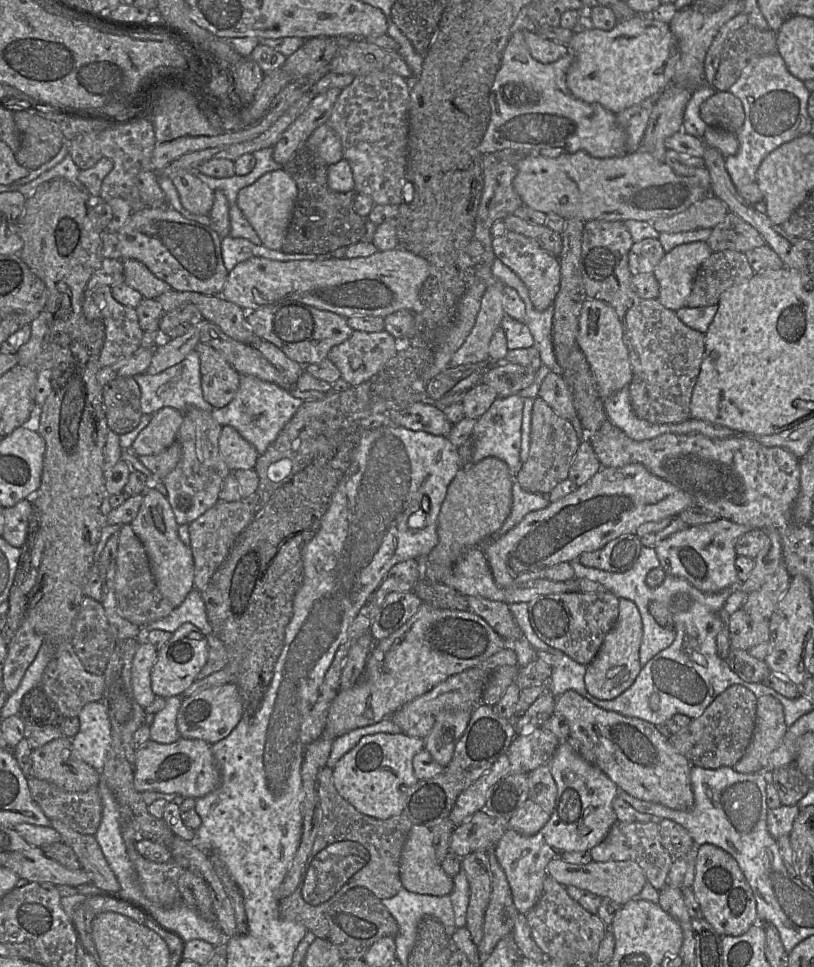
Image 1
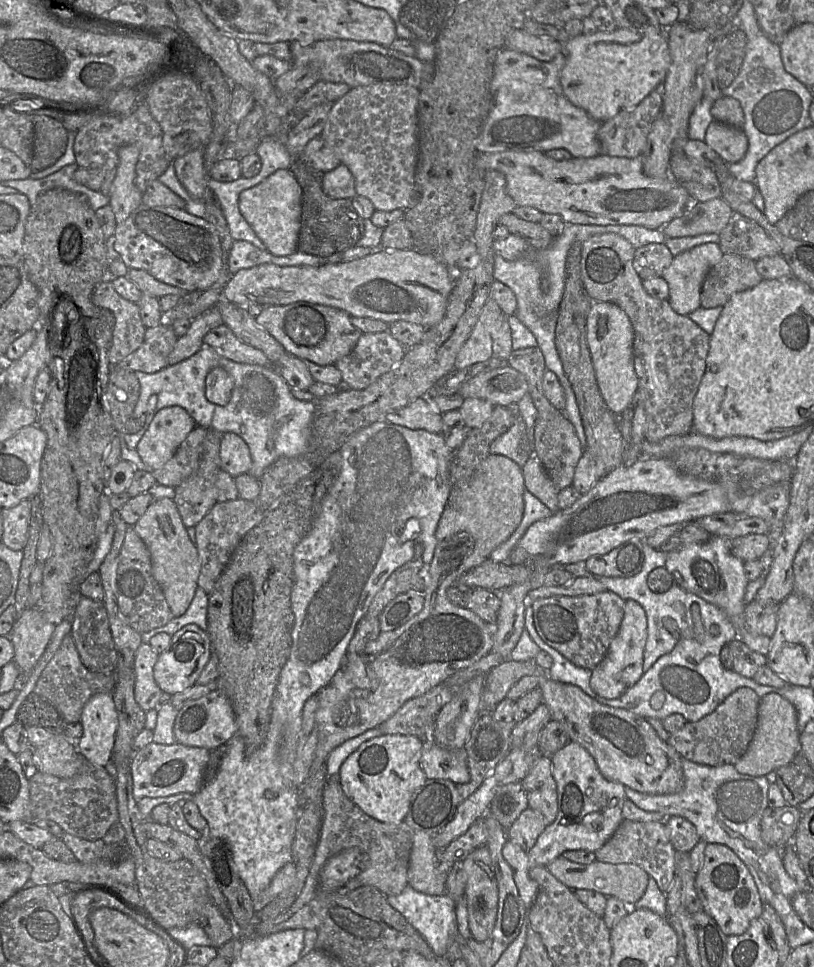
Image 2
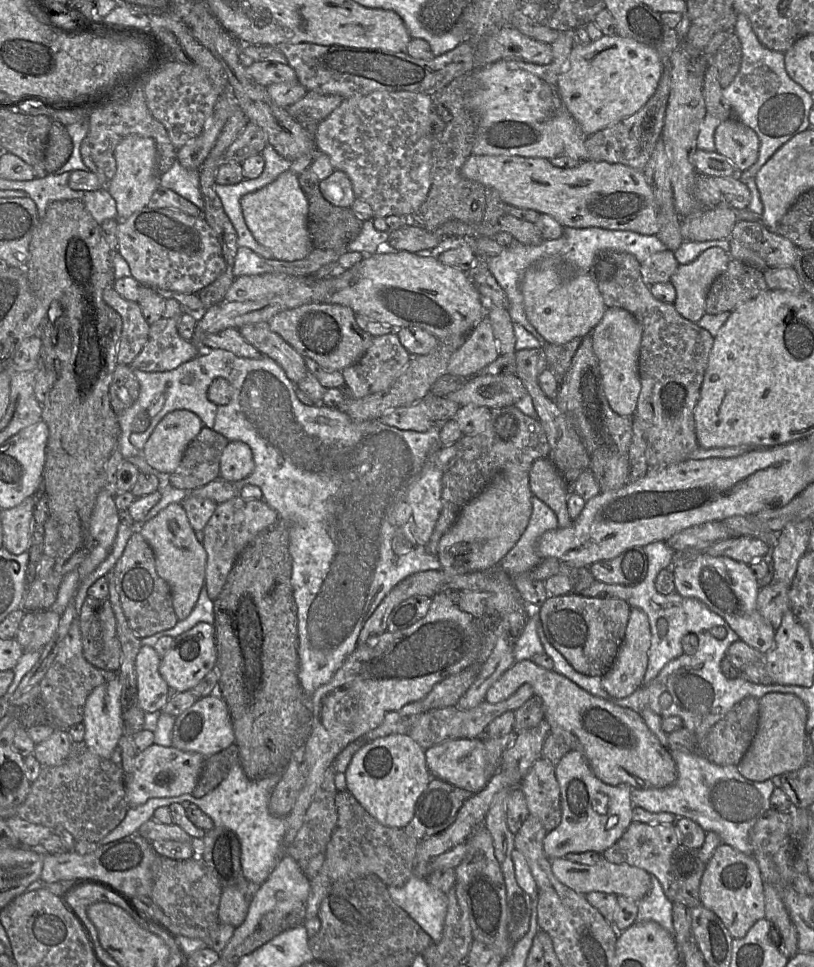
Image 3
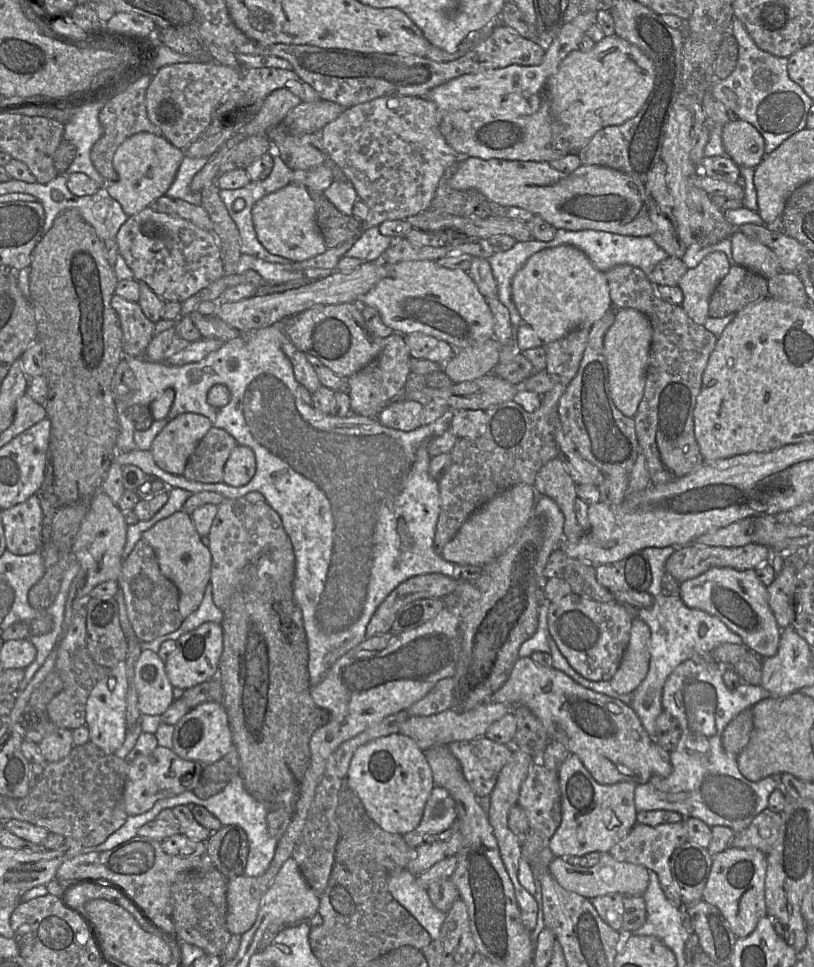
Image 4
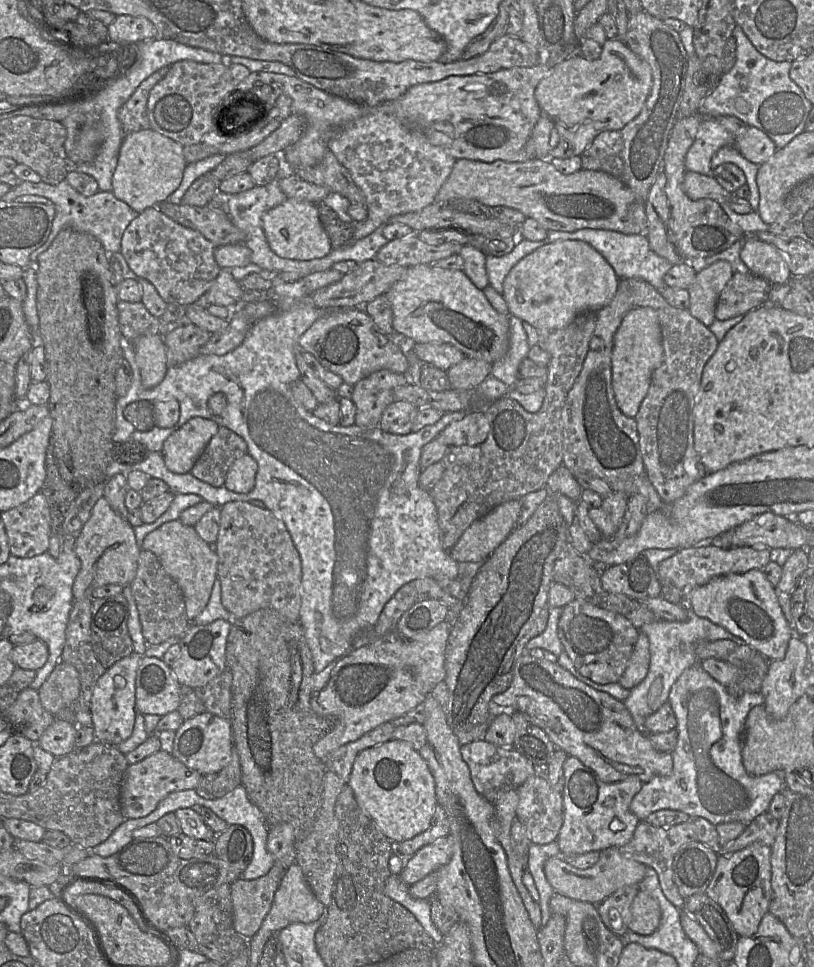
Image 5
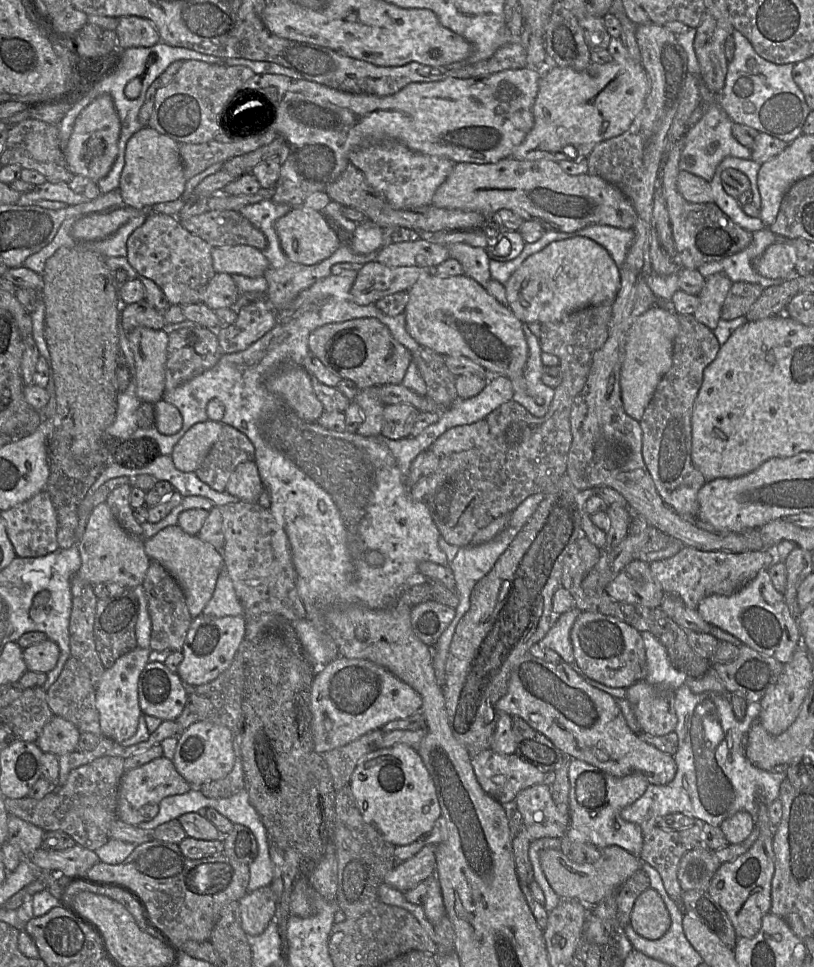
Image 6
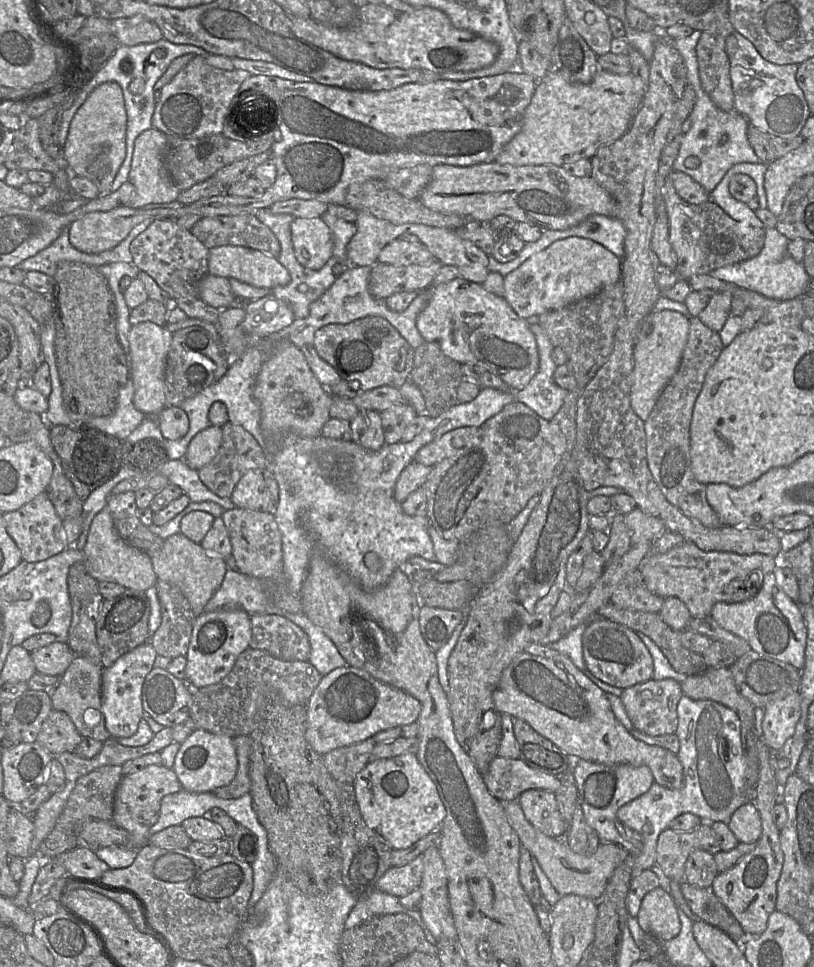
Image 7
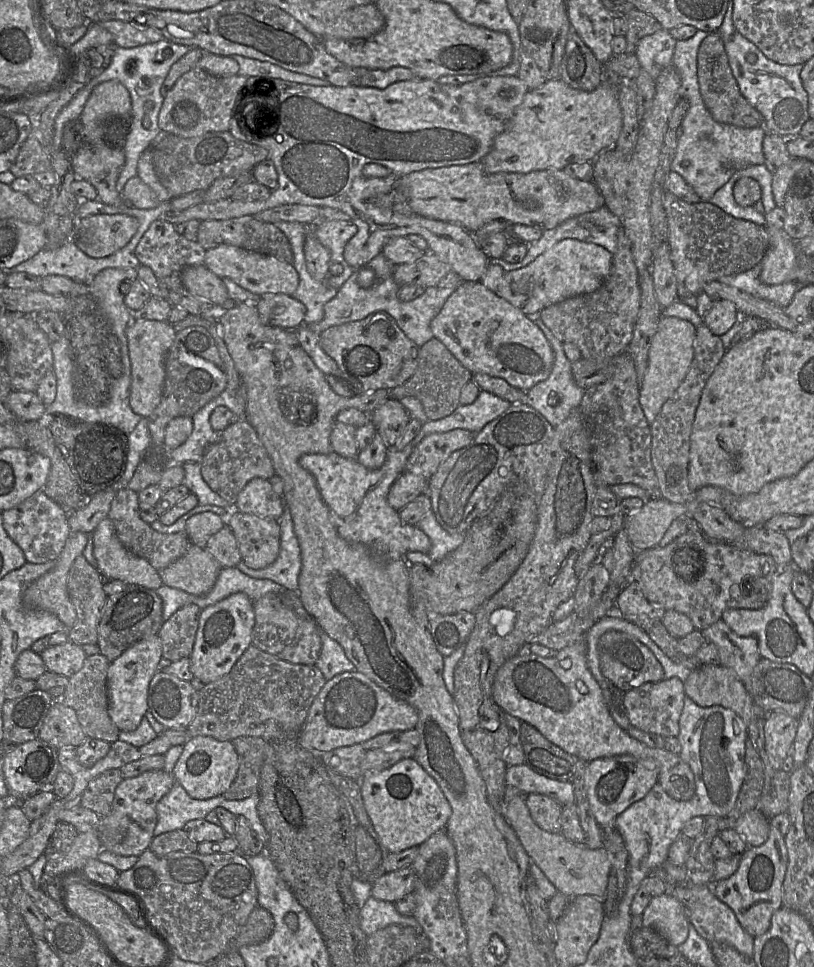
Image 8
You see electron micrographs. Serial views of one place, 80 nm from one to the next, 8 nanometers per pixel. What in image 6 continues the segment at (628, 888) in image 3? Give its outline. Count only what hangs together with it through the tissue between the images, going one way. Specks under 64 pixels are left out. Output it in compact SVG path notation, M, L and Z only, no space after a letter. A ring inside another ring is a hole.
M617 845L602 849L599 860L591 864L575 863L561 849L541 851L540 863L550 886L561 899L577 899L589 907L594 907L607 895L618 891L622 884L642 869L643 864L639 857Z

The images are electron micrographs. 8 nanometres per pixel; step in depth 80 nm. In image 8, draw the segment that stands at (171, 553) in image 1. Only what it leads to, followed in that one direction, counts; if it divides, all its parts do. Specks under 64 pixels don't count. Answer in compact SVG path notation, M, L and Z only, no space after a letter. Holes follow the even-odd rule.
M191 544L184 556L158 572L164 585L200 596L212 589L221 570L205 548Z

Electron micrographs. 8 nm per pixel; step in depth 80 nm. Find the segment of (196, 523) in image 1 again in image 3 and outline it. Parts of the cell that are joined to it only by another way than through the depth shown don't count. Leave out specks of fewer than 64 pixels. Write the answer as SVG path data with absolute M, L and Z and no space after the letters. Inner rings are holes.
M236 496L218 504L203 531L195 531L198 541L203 544L207 553L205 588L212 601L219 597L227 577L243 549L278 520L278 513L264 500L245 500Z

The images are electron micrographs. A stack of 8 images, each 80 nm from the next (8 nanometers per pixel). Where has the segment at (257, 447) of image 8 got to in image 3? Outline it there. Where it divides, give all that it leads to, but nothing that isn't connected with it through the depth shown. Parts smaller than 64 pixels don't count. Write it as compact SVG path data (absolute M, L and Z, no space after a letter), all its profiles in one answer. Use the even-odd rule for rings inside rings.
M203 427L187 445L179 466L168 476L168 485L191 491L220 477L221 454L229 440Z

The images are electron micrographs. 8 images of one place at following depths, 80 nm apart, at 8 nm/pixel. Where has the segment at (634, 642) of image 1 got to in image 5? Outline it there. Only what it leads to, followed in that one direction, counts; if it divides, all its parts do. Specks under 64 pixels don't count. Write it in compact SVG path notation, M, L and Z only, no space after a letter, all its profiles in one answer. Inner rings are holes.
M639 632L632 655L618 683L624 688L632 690L645 679L649 666L649 640L643 632Z

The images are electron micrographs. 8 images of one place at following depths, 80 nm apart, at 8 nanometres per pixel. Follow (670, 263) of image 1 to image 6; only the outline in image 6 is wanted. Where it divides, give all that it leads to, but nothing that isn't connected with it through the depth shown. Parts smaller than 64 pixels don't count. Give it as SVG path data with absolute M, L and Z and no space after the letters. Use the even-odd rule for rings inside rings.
M724 273L712 274L706 278L704 287L698 295L699 306L693 315L698 322L712 331L721 319L721 309L732 283Z

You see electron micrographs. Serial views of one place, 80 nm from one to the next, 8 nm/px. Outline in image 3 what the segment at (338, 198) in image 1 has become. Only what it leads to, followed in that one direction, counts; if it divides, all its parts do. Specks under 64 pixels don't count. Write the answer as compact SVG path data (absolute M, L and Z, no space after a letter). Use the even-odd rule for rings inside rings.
M305 170L298 175L299 184L305 193L308 208L308 231L313 244L313 249L320 250L347 250L347 247L359 236L362 231L363 221L352 210L335 206L321 193L317 176L310 170Z

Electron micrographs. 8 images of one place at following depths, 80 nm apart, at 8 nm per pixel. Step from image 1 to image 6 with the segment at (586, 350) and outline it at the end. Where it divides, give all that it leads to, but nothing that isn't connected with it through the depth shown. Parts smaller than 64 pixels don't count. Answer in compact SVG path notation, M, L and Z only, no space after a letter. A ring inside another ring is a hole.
M654 305L634 320L627 333L620 376L621 399L626 414L638 422L651 401L658 383L672 366L673 343L679 332L677 315Z

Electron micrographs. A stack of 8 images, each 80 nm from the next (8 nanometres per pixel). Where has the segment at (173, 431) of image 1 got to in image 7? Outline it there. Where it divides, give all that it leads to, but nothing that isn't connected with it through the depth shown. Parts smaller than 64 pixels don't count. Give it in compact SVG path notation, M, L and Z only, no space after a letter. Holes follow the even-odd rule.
M211 425L192 438L183 460L190 468L200 470L215 457L221 443L222 428Z

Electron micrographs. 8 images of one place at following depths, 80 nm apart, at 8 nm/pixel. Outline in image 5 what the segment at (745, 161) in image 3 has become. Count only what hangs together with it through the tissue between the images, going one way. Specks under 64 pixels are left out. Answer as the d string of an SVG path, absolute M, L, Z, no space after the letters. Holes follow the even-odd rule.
M749 125L744 132L734 136L734 147L745 159L757 165L766 162L777 151L764 132Z

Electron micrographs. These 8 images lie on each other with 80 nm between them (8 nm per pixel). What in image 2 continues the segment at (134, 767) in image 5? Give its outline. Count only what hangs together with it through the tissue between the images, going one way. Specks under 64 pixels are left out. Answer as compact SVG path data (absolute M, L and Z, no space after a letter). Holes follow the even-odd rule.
M152 742L132 758L133 795L138 801L144 797L166 797L179 793L197 793L205 782L210 750L180 743L164 745Z

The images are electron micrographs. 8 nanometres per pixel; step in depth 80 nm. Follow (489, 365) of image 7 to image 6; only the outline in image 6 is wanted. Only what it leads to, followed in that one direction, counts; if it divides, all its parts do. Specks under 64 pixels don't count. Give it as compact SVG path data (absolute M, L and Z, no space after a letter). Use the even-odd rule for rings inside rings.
M436 272L422 274L408 290L409 300L405 307L406 330L423 347L444 356L465 356L482 366L490 376L504 376L512 385L523 375L528 358L528 345L520 321L512 310L499 303L495 297L474 279L465 274L440 276Z

